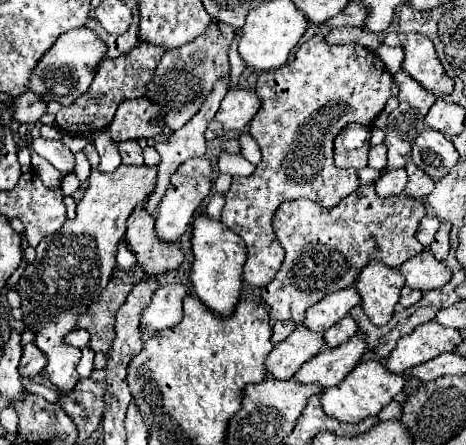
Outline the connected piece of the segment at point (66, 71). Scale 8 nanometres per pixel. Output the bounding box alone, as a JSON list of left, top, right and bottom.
[30,28,106,106]

